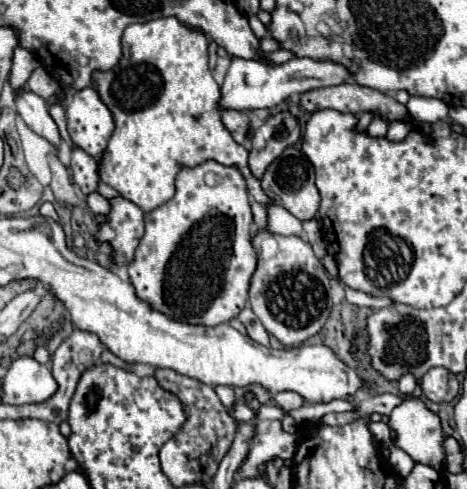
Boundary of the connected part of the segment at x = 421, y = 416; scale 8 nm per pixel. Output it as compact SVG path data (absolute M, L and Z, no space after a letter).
M404 400L400 406L394 408L390 414L390 426L396 430L398 438L396 444L414 460L432 466L434 470L442 472L444 460L446 460L446 450L444 450L444 434L440 426L438 414L434 414L422 400Z

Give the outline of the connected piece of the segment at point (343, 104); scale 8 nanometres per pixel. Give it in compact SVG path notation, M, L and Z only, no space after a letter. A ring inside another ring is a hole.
M344 82L338 86L330 86L330 88L314 88L310 92L304 92L302 106L306 112L332 108L338 112L358 114L364 110L372 110L378 116L384 116L388 122L410 120L406 106L398 104L396 100L384 96L382 92L374 88L352 84L352 82Z

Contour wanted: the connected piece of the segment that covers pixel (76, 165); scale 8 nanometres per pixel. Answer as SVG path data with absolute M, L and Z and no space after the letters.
M72 148L72 178L84 196L98 192L98 162L82 148Z

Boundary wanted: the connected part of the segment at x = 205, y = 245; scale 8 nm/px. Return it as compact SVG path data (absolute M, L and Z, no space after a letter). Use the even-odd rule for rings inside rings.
M208 160L208 162L204 162L196 168L182 168L176 176L174 198L170 198L166 204L158 206L156 210L144 214L146 232L144 232L136 252L134 252L134 260L128 264L128 276L130 276L130 282L136 290L136 296L140 300L146 300L154 310L158 310L158 312L162 312L162 314L166 314L172 320L178 320L182 324L224 324L224 322L236 318L240 314L240 310L246 306L250 280L252 280L254 268L258 264L258 254L254 252L254 246L252 246L252 222L254 222L254 218L252 218L252 212L250 212L250 196L248 196L248 190L246 190L246 182L236 168L222 166L214 160Z

